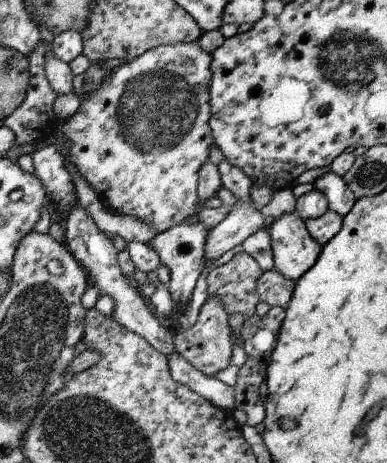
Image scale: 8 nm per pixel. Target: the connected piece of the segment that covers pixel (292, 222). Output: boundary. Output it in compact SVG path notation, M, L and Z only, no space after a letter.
M296 211L282 214L277 219L270 219L267 228L271 236L274 269L291 281L297 281L315 266L323 245L308 232L306 222L297 215Z

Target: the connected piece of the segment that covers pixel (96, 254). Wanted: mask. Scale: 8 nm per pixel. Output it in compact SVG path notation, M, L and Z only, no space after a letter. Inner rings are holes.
M79 201L69 211L69 214L63 223L64 242L68 244L73 255L76 256L84 268L90 273L92 284L102 295L108 295L113 300L114 310L111 312L112 318L116 322L124 325L132 332L139 333L147 340L152 348L168 356L173 353L174 329L164 324L163 320L157 320L157 315L152 314L144 302L144 297L139 293L137 286L127 280L123 275L122 269L118 264L119 252L115 244L94 224L93 218L81 207Z

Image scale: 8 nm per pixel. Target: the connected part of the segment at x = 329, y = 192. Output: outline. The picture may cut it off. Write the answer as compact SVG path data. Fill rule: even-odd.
M332 171L317 177L313 186L325 194L326 200L329 202L329 210L340 213L340 216L345 217L356 202L353 190L342 177Z

